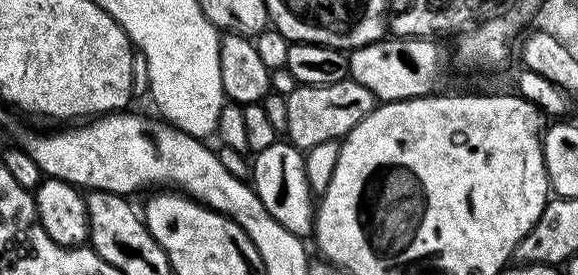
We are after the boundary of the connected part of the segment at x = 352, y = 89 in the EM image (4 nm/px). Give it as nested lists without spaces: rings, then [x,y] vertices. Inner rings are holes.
[[[352,80],[328,84],[327,86],[298,85],[291,94],[285,95],[288,116],[287,130],[284,133],[293,145],[305,152],[316,144],[324,144],[324,140],[341,140],[347,132],[364,116],[372,113],[376,99],[364,84],[356,84]]]

